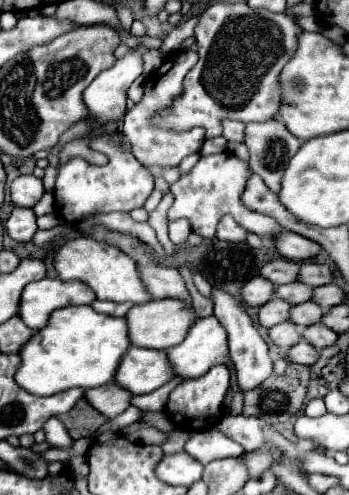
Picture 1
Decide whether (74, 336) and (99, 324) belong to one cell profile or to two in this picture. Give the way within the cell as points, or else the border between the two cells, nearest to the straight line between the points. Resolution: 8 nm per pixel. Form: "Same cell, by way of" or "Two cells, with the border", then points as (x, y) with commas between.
Same cell, by way of (87, 326)

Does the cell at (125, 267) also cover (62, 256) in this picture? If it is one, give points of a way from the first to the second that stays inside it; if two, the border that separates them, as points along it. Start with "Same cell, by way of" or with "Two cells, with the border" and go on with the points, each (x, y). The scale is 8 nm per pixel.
Same cell, by way of (94, 262)

